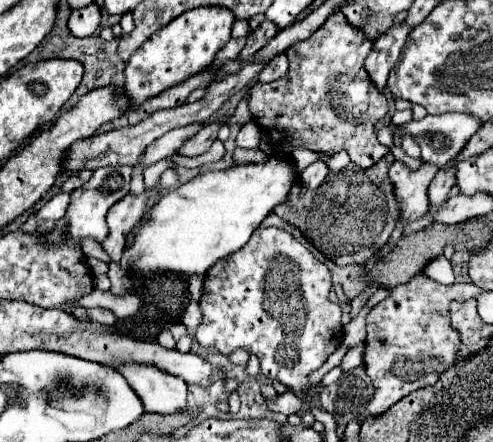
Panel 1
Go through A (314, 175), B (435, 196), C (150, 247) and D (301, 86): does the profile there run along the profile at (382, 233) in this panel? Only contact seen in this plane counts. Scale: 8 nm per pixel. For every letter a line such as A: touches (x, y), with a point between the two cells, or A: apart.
A: touches (317, 187)
B: apart
C: touches (285, 197)
D: touches (372, 164)

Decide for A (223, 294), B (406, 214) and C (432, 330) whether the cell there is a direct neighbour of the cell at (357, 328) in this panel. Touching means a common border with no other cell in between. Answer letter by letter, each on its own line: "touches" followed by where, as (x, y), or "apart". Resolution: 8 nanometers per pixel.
A: touches (342, 334)
B: apart
C: touches (366, 326)

